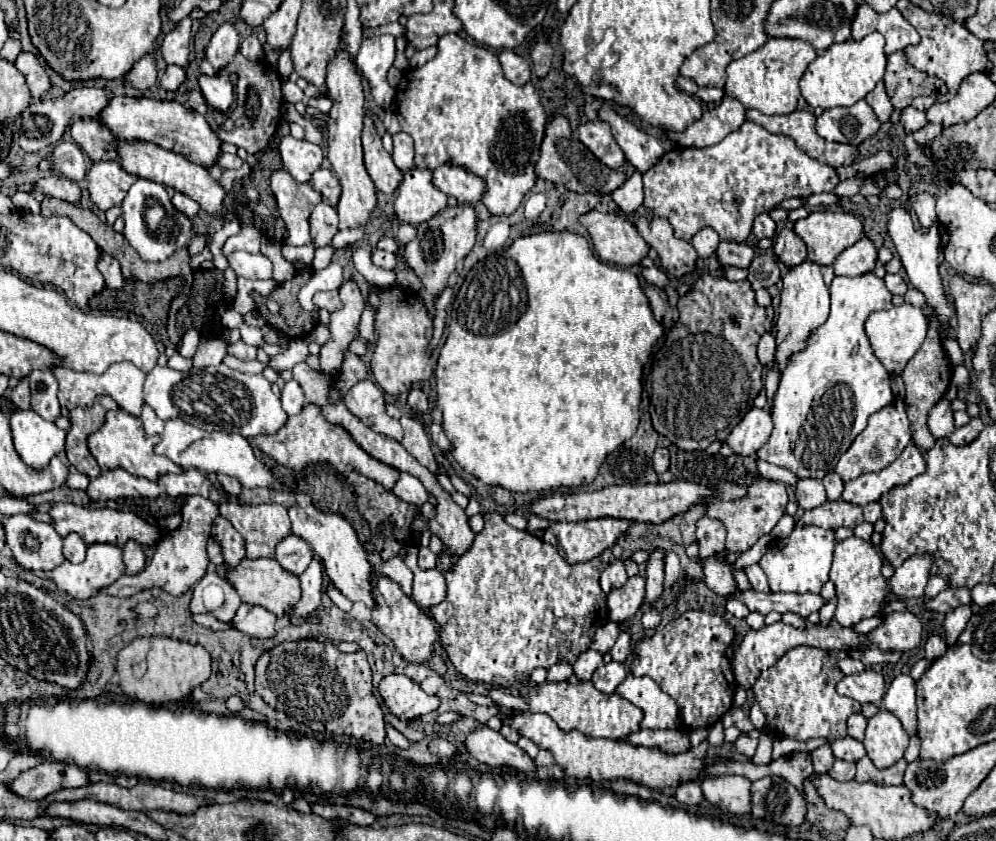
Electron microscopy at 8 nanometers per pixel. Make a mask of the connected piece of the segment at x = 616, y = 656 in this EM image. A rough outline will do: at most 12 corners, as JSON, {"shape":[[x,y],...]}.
{"shape":[[621,631],[611,649],[613,661],[623,663],[631,647],[631,633]]}

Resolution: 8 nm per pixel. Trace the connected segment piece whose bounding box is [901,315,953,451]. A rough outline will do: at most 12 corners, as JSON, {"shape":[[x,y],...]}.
{"shape":[[929,315],[921,349],[905,365],[905,407],[913,443],[935,445],[931,407],[945,395],[953,365]]}

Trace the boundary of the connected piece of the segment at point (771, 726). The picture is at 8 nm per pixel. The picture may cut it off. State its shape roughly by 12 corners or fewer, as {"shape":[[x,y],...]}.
{"shape":[[795,647],[751,687],[765,731],[847,737],[837,659]]}

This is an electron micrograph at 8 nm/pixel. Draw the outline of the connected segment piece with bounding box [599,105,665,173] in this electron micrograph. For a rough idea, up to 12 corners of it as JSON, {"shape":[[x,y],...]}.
{"shape":[[613,107],[599,119],[641,173],[665,153],[661,139],[625,121]]}

